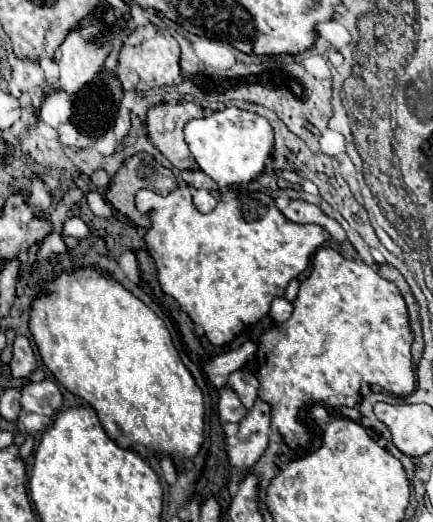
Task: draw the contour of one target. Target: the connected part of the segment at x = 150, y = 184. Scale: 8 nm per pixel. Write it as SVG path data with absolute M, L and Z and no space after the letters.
M138 152L138 154L134 154L134 156L130 156L128 160L124 160L122 168L118 168L118 172L114 174L114 178L112 178L112 182L110 182L108 190L106 190L106 200L108 200L122 216L126 216L130 222L134 222L136 226L148 228L148 226L150 226L148 218L146 218L144 214L140 214L140 212L136 210L136 206L134 206L134 194L136 194L136 190L140 190L140 188L148 188L148 190L154 190L154 192L158 192L158 194L166 194L166 192L176 190L176 178L174 178L174 174L172 174L170 170L166 170L162 164L158 164L158 162L152 158L152 154L148 154L148 152Z

